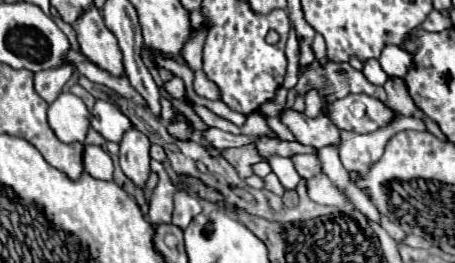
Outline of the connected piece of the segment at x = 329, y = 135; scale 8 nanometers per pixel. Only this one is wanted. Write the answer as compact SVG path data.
M282 109L278 119L304 145L312 145L316 149L322 149L326 145L340 145L338 127L326 117L326 113L316 119L310 119L306 117L306 113L298 113L294 109Z

